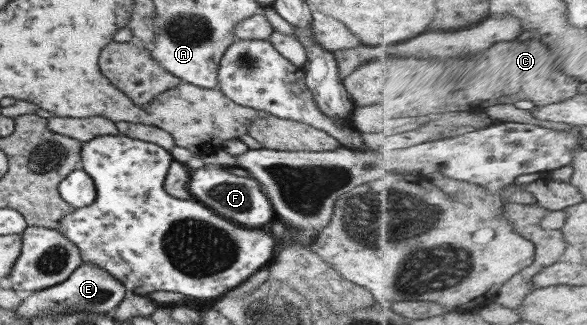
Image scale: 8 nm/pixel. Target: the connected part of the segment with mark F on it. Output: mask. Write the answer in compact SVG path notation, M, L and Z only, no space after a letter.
M221 166L201 167L199 170L189 170L189 174L186 190L192 199L211 210L211 212L219 214L221 218L234 223L237 227L262 229L276 218L270 203L262 192L262 186L253 178L241 178L235 175L234 169Z

